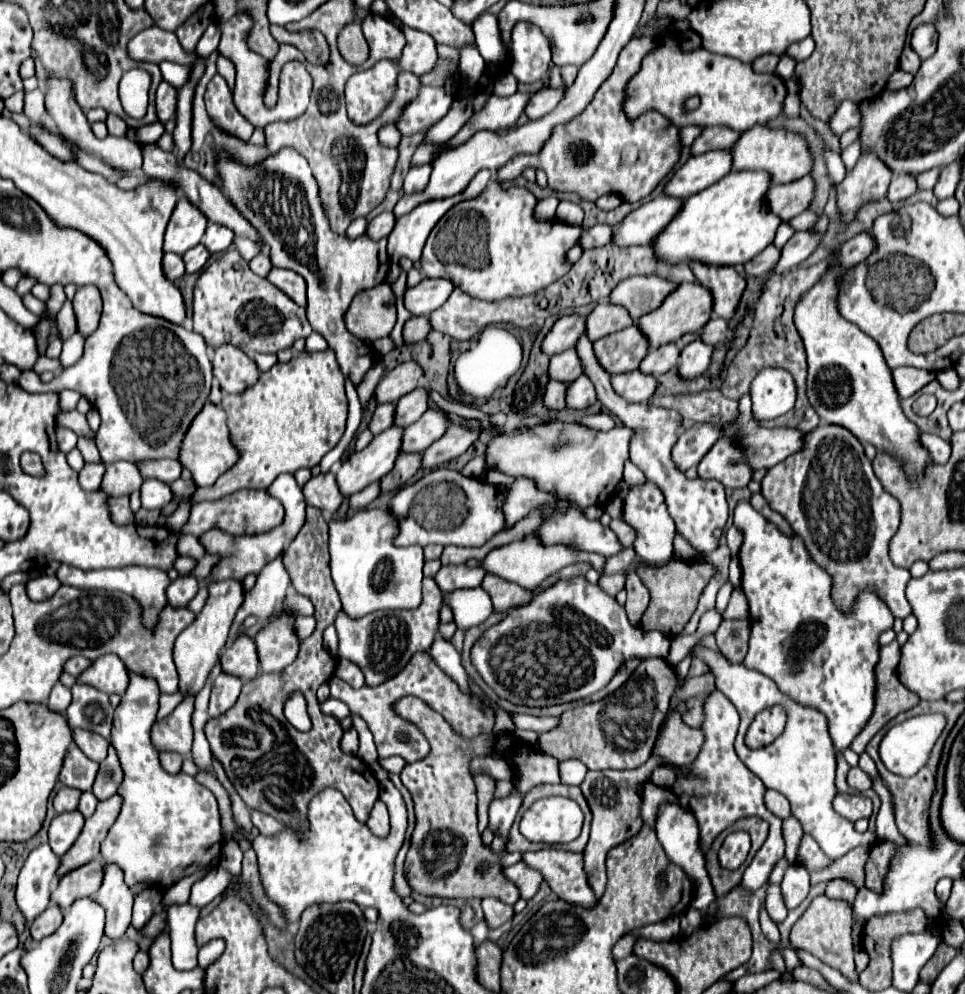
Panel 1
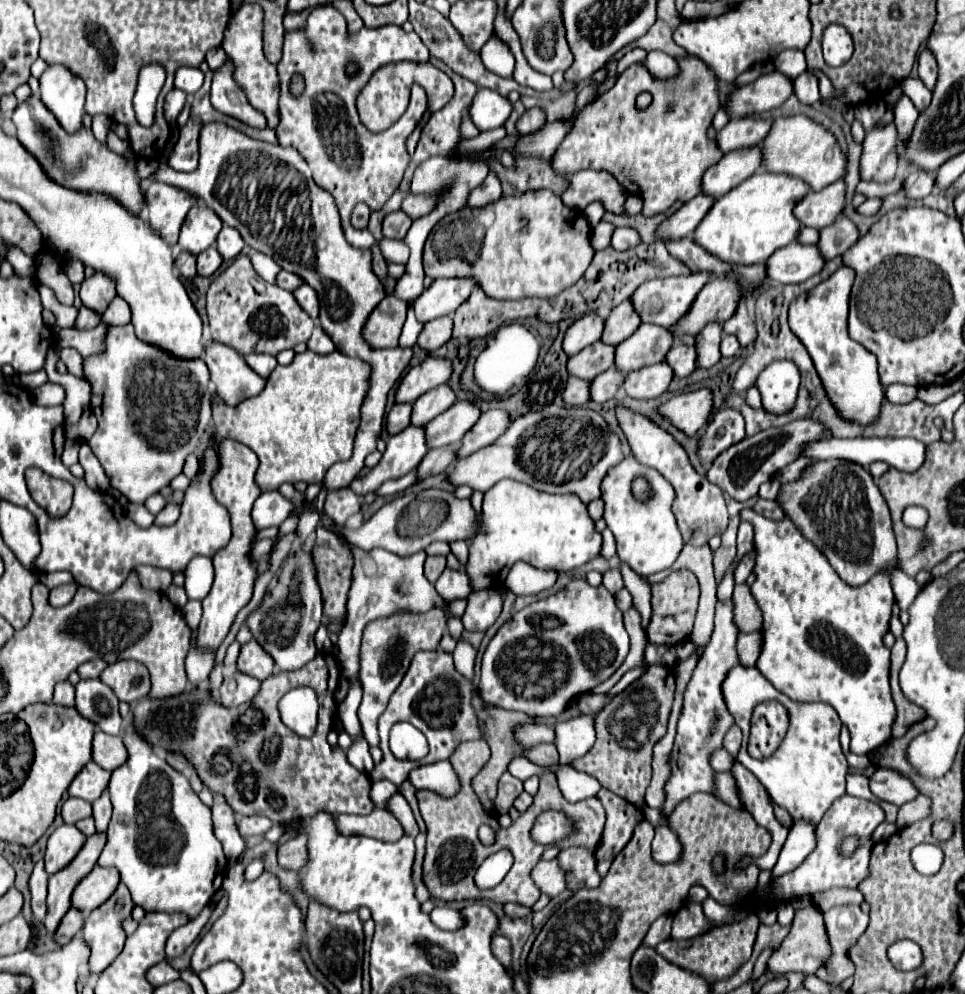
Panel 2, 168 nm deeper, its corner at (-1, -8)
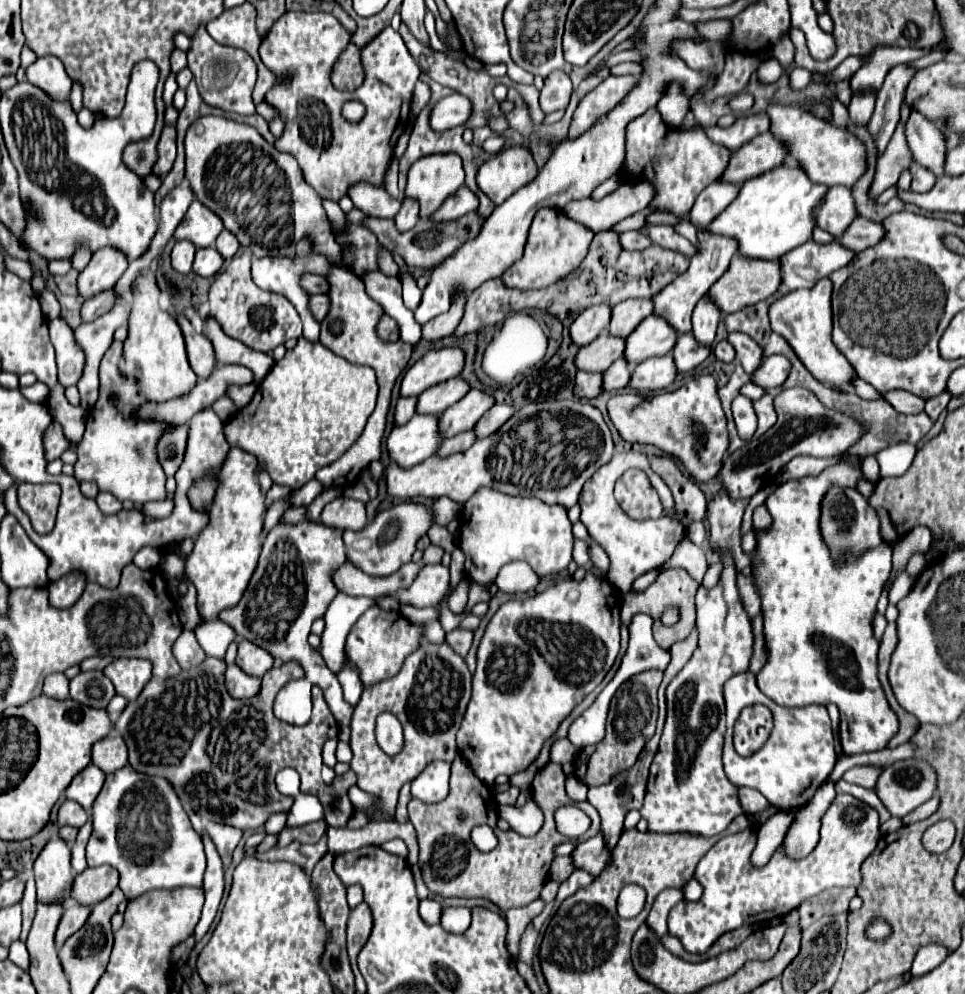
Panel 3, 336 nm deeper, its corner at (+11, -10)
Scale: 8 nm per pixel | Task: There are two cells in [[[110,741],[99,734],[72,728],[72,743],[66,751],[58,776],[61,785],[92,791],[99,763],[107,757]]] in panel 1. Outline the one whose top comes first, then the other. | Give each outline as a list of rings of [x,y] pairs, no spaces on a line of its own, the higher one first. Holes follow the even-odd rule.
[[[72,728],[72,743],[79,747],[87,758],[101,763],[107,757],[110,741],[88,730]]]
[[[71,743],[63,759],[62,768],[58,776],[61,785],[70,786],[80,791],[92,791],[98,762],[93,762],[83,754],[79,747]]]

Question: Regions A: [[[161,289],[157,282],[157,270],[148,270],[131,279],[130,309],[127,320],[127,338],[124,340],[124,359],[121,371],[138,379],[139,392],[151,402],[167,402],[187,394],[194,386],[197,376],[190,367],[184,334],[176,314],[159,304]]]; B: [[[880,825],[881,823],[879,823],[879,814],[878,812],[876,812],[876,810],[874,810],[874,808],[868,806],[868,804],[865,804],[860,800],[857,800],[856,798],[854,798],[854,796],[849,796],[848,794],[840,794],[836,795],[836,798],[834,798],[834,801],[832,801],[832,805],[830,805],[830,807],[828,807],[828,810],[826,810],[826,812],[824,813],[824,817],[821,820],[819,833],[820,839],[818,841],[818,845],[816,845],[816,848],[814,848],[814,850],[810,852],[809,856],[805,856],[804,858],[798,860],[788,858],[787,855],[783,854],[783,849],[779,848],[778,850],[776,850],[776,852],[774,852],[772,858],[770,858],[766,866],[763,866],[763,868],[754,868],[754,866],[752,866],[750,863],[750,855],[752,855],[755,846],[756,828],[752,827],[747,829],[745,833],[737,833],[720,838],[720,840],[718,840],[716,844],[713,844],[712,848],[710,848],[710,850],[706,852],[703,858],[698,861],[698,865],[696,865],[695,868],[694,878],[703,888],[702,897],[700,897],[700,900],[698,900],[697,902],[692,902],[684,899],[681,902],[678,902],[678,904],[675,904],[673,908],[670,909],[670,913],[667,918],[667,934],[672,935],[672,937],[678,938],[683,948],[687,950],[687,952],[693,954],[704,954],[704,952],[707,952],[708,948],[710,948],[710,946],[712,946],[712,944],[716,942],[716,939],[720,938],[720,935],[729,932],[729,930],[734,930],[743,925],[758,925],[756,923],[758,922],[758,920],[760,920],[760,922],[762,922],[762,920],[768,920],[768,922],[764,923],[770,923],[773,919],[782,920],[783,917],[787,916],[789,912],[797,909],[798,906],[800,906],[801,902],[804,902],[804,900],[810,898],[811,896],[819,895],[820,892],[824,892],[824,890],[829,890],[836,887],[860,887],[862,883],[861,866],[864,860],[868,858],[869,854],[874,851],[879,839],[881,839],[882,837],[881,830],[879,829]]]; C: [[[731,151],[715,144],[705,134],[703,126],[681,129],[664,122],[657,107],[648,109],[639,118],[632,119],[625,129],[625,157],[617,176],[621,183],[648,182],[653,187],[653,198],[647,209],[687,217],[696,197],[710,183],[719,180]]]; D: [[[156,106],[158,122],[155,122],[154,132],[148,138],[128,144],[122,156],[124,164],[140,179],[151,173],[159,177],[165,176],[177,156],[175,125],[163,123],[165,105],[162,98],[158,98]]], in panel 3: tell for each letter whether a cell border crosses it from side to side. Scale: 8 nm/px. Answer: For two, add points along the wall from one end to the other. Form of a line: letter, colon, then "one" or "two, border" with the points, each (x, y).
A: one
B: one
C: one
D: two, border (165, 125), (157, 139), (156, 159), (151, 167), (151, 172)

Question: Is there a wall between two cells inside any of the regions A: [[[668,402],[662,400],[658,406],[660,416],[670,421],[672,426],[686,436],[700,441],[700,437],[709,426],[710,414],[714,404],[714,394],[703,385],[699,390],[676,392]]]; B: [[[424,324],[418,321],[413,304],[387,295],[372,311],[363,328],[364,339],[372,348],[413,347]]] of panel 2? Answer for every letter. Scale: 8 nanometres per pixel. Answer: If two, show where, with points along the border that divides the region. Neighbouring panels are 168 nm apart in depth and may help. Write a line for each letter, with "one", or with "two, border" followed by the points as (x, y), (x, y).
A: one
B: two, border (407, 307), (398, 339), (399, 344)

